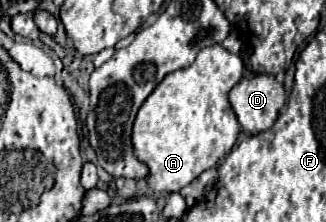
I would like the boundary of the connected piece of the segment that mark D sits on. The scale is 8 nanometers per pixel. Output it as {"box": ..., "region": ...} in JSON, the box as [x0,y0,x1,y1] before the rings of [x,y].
{"box":[230,73,284,135],"region":[[[268,73],[242,77],[242,81],[230,89],[230,105],[248,135],[270,129],[284,101],[282,83]]]}

